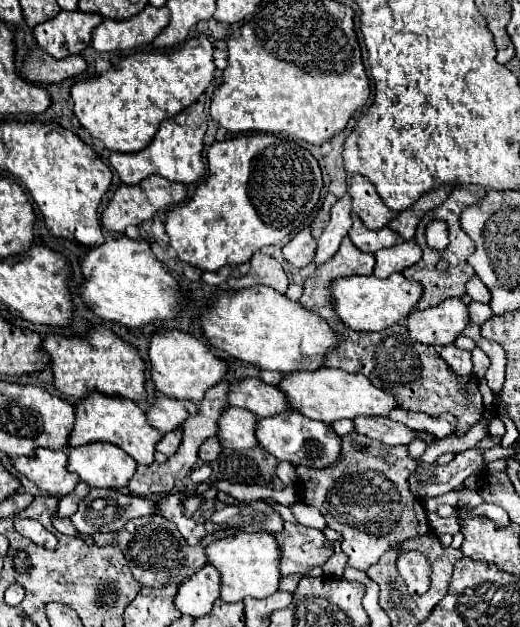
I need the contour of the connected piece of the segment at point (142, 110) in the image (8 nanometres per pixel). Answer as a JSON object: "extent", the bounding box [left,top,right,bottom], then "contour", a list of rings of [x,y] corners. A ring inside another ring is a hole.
{"extent":[71,35,215,153],"contour":[[[205,35],[189,39],[179,51],[133,53],[109,71],[87,81],[77,81],[71,87],[75,115],[109,151],[135,153],[151,143],[161,121],[181,113],[207,91],[215,79],[213,73],[213,45]]]}

